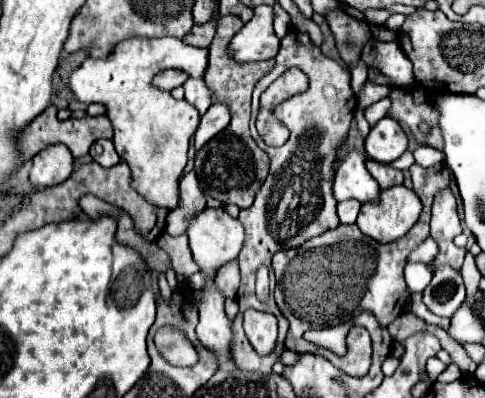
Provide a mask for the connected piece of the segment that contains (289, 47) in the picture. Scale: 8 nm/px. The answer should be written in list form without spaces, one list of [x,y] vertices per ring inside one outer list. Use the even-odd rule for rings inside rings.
[[[291,27],[287,31],[287,35],[281,39],[281,49],[279,49],[275,61],[277,61],[277,65],[255,85],[253,111],[251,111],[253,119],[259,113],[259,95],[271,85],[271,81],[275,81],[287,69],[299,67],[309,77],[309,89],[305,93],[289,97],[287,101],[275,105],[275,109],[273,109],[273,115],[291,131],[291,137],[283,147],[265,145],[263,139],[259,137],[257,129],[255,127],[251,129],[255,143],[269,155],[271,167],[269,167],[269,177],[263,181],[261,189],[255,195],[255,203],[249,209],[239,213],[239,221],[245,227],[245,243],[237,257],[239,265],[241,265],[241,287],[237,291],[239,313],[233,321],[231,347],[233,347],[233,361],[239,369],[257,371],[263,375],[271,373],[273,363],[279,359],[281,351],[285,349],[283,341],[285,341],[289,325],[287,325],[287,319],[277,309],[277,305],[273,301],[273,293],[269,295],[267,303],[263,303],[255,297],[255,273],[261,265],[269,267],[273,253],[277,253],[281,249],[289,249],[289,247],[299,247],[305,241],[309,241],[329,229],[335,229],[339,225],[339,217],[335,211],[337,201],[331,191],[333,177],[335,177],[333,165],[335,165],[335,157],[337,157],[337,145],[341,147],[347,141],[349,125],[351,125],[353,111],[355,111],[355,95],[349,87],[349,79],[351,79],[349,69],[345,69],[337,61],[325,57],[321,53],[321,49],[311,43],[311,39],[305,31]],[[245,309],[267,311],[277,317],[279,337],[277,337],[275,349],[267,357],[261,357],[251,347],[251,343],[247,341],[247,337],[243,333],[241,323],[243,323]]]

